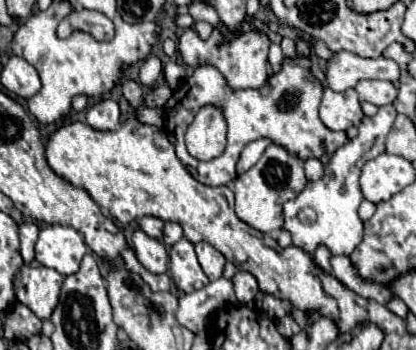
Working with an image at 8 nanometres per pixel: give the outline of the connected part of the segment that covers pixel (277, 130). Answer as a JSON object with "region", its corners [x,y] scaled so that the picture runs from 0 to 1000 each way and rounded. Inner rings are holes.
{"region":[[[716,106],[712,117],[712,163],[692,169],[683,163],[678,197],[668,209],[649,209],[644,231],[625,254],[577,254],[558,260],[543,243],[538,214],[514,197],[510,186],[471,191],[457,214],[457,254],[442,277],[413,277],[413,306],[399,306],[399,380],[404,391],[423,397],[423,443],[442,471],[462,471],[462,449],[447,431],[442,414],[442,380],[447,363],[462,351],[466,329],[490,300],[519,300],[538,317],[538,334],[548,346],[548,414],[538,426],[538,443],[498,463],[476,460],[471,483],[476,517],[490,529],[548,529],[567,511],[567,460],[582,437],[582,426],[625,391],[639,391],[683,420],[695,437],[707,440],[721,460],[736,454],[769,454],[779,437],[798,443],[813,420],[822,420],[837,403],[837,386],[827,374],[798,374],[788,369],[769,334],[764,306],[774,283],[774,243],[750,214],[745,197],[745,123],[731,106]]]}

